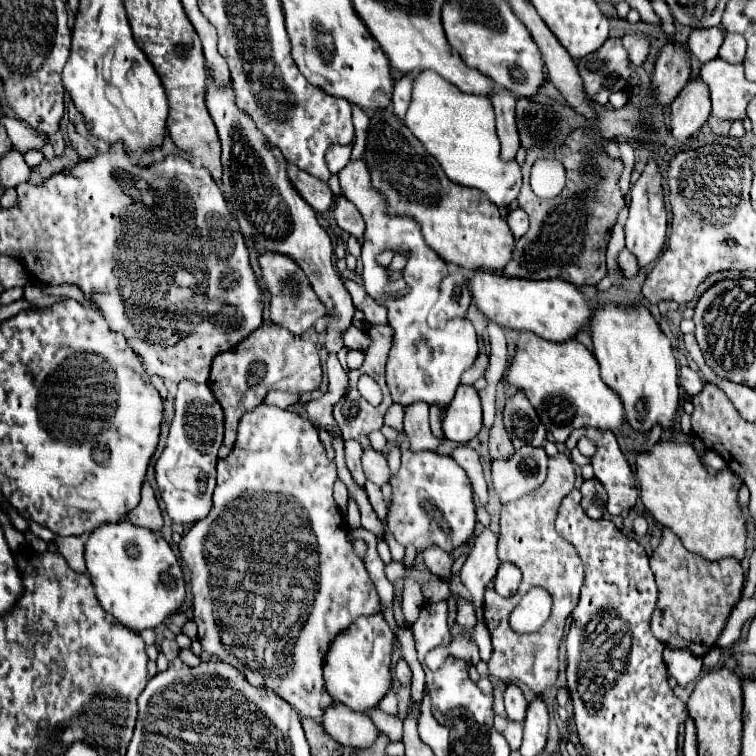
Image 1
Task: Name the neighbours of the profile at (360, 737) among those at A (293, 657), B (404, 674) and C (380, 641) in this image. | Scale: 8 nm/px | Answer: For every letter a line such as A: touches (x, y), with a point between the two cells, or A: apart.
A: touches (324, 710)
B: apart
C: touches (349, 707)

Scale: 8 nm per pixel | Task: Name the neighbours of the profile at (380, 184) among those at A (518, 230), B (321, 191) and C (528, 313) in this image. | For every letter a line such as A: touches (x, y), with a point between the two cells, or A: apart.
A: touches (509, 228)
B: apart
C: touches (487, 268)

